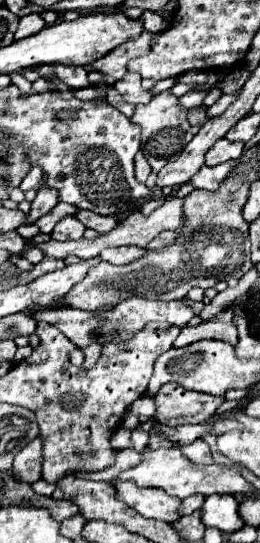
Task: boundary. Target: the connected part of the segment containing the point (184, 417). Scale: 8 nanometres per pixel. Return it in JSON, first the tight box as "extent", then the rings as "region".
{"extent":[155,383,225,425],"region":[[[167,383],[155,395],[157,423],[165,425],[187,425],[205,423],[221,407],[225,397],[215,397],[199,391],[179,387],[179,383]]]}

